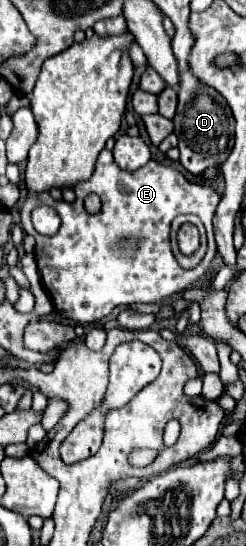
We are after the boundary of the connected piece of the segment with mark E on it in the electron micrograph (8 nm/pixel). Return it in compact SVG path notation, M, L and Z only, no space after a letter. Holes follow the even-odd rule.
M102 150L92 178L72 186L72 190L76 194L72 204L54 200L48 192L42 192L30 194L20 210L22 228L36 238L34 254L46 292L52 302L56 302L54 310L62 318L76 324L92 324L98 322L102 314L108 316L116 306L160 302L192 288L210 270L210 262L216 256L212 218L220 200L210 184L192 184L172 166L154 160L136 172L126 172L114 162L110 150ZM88 194L100 196L100 212L86 212L84 198ZM40 204L52 206L62 218L62 226L54 236L38 234L30 222L32 208ZM178 214L196 214L206 226L206 260L192 270L184 270L170 248L170 224Z

